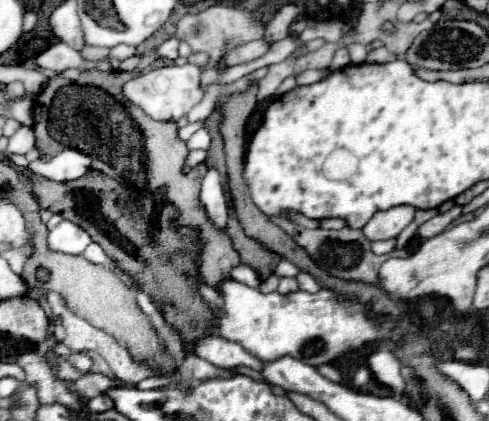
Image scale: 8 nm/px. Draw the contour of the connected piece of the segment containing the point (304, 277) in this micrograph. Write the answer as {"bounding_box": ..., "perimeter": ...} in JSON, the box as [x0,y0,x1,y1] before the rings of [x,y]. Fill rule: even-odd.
{"bounding_box":[297,271,321,293],"perimeter":[[[301,271],[301,273],[297,275],[297,281],[299,281],[299,289],[301,289],[301,291],[315,293],[315,291],[321,289],[319,281],[317,281],[315,277],[311,277],[311,273],[307,273],[307,271]]]}

